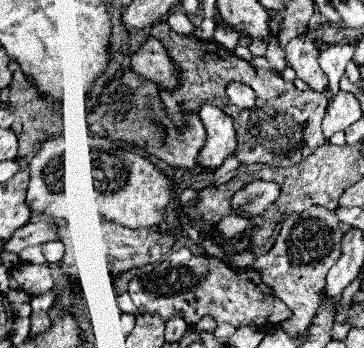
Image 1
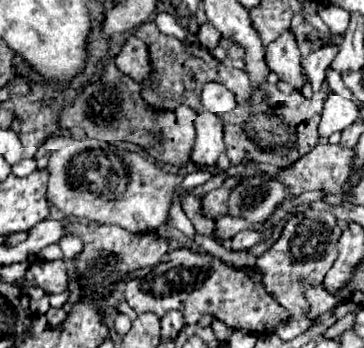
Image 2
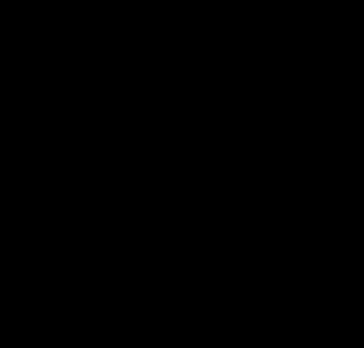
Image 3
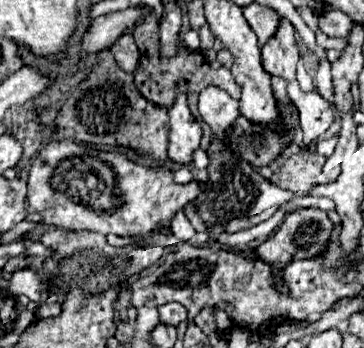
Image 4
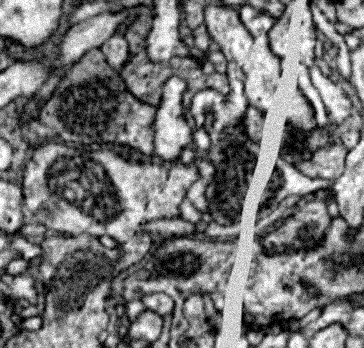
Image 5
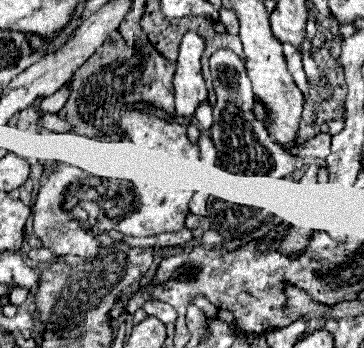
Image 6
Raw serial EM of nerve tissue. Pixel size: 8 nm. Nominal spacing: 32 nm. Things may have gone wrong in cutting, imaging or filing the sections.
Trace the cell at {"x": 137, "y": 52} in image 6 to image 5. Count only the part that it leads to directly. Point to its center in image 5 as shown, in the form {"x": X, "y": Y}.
{"x": 90, "y": 106}

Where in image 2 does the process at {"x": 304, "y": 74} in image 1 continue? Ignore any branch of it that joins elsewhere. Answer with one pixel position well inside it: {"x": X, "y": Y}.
{"x": 283, "y": 56}

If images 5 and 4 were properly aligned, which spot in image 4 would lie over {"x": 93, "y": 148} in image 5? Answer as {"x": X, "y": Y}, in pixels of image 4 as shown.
{"x": 106, "y": 147}

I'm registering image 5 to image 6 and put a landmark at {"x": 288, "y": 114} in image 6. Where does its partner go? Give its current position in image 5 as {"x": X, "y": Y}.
{"x": 301, "y": 131}

